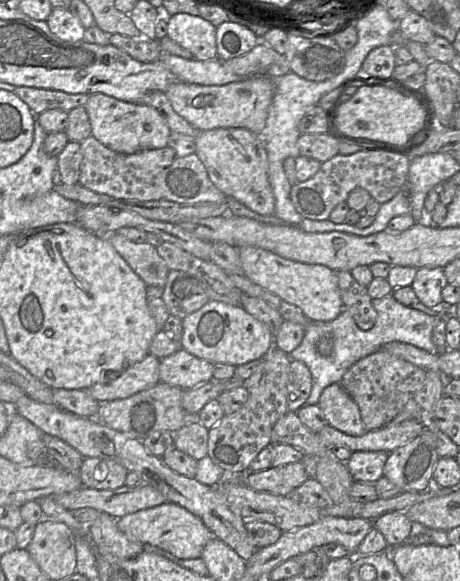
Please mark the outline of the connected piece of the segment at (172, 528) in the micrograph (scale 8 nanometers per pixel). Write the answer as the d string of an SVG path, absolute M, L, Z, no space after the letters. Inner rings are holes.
M172 502L125 515L117 519L117 526L129 539L159 547L179 559L201 557L206 543L214 537L199 517Z

